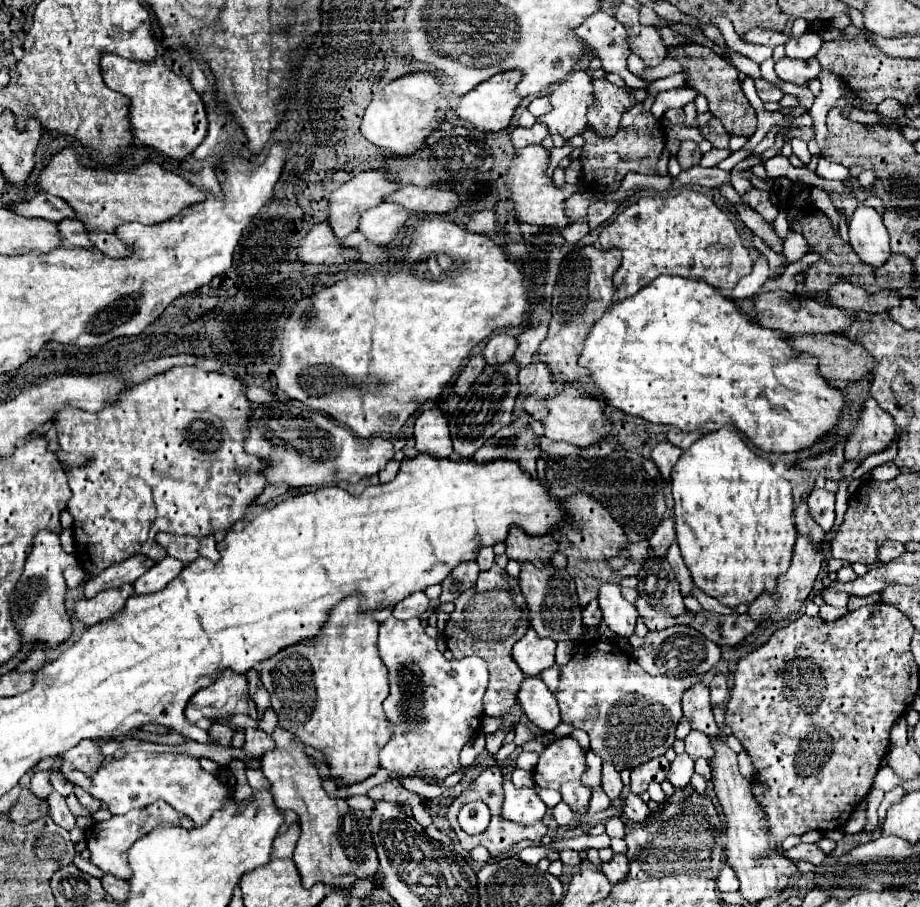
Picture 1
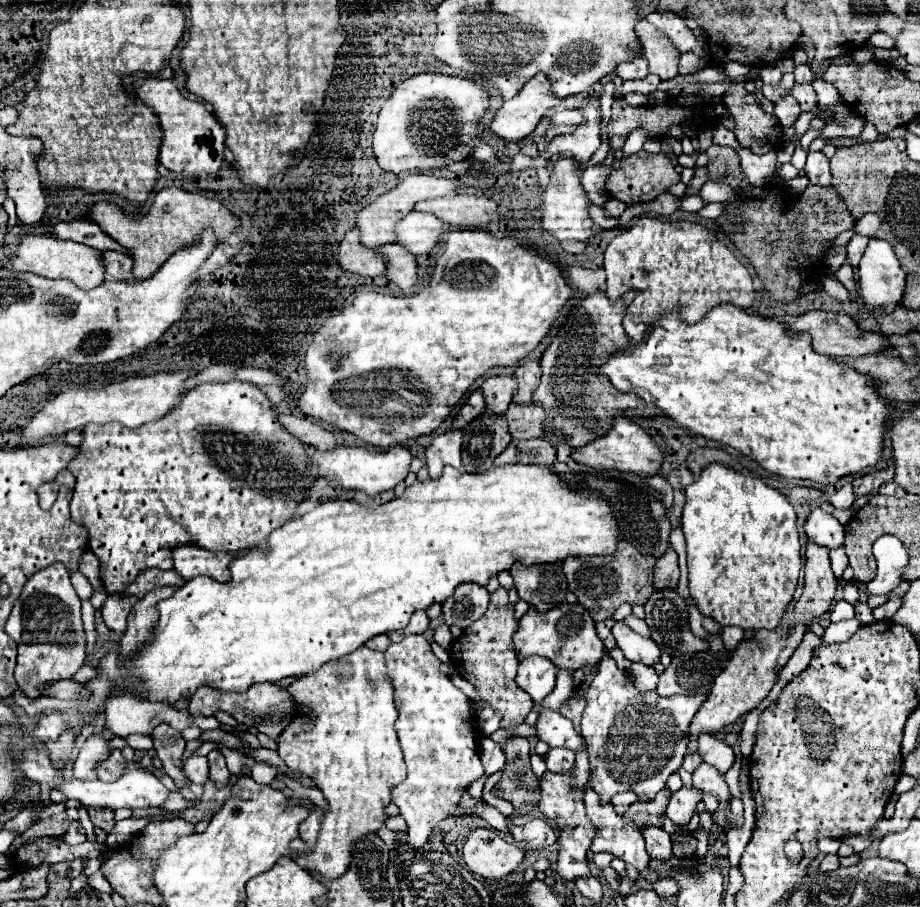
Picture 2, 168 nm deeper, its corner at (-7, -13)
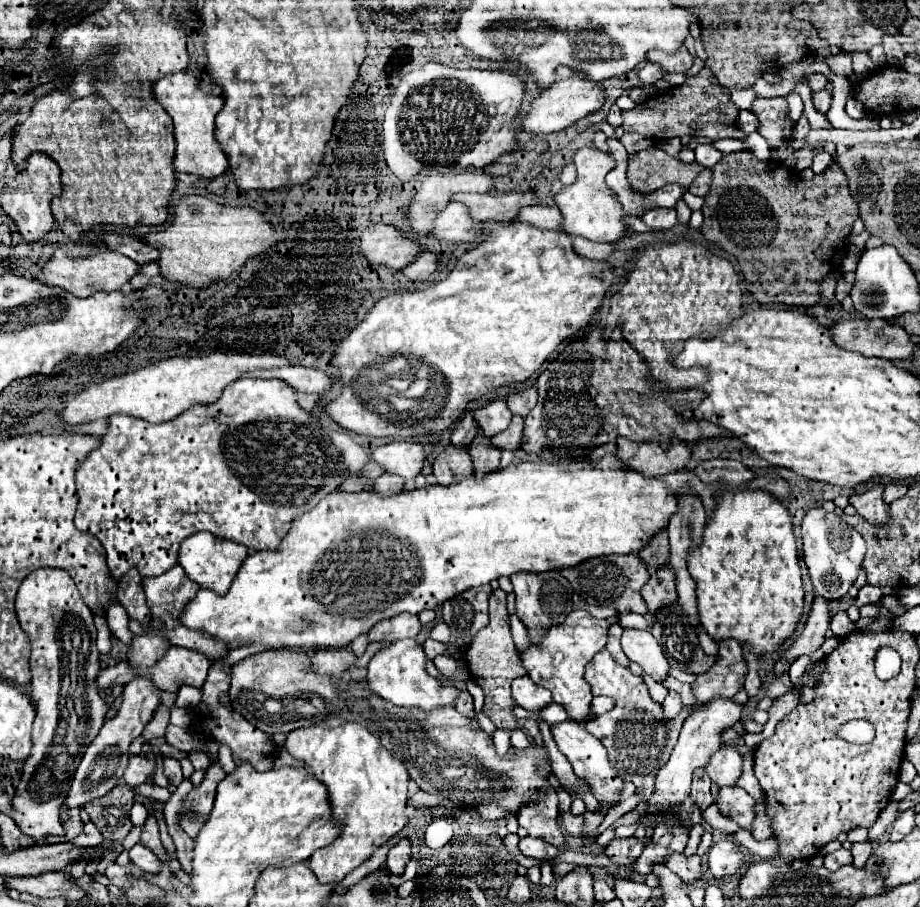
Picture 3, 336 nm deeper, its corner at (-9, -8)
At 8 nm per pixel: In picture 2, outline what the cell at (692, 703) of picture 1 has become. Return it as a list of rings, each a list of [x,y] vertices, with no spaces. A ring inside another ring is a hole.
[[[702,732],[698,736],[698,754],[704,762],[716,766],[720,772],[726,772],[734,764],[734,752],[726,746],[716,734]]]

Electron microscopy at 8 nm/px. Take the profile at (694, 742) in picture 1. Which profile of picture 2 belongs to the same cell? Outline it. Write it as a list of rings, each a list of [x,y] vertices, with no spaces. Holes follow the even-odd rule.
[[[700,762],[700,766],[694,770],[692,782],[698,790],[714,794],[720,800],[720,804],[728,804],[728,800],[730,800],[728,784],[724,780],[724,774],[720,774],[712,764]]]

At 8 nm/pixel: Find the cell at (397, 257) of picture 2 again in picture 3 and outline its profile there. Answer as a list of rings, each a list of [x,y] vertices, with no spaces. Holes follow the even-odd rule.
[[[424,251],[414,263],[404,267],[402,273],[408,279],[428,279],[436,271],[436,265],[438,265],[438,255],[430,253],[430,251]]]

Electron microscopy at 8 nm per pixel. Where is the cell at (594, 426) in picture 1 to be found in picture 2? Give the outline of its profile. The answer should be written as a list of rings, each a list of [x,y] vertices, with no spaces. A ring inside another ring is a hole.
[[[616,416],[612,422],[612,428],[608,430],[608,434],[588,442],[586,446],[580,448],[572,448],[570,456],[580,462],[580,464],[588,464],[588,466],[600,466],[600,468],[618,468],[622,472],[636,472],[642,476],[652,476],[658,472],[660,464],[662,464],[662,452],[660,448],[652,442],[652,438],[640,428],[636,426],[630,418],[622,418]]]

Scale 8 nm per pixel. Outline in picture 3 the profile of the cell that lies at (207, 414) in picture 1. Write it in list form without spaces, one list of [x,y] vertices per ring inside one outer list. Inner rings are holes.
[[[238,379],[224,389],[218,403],[190,407],[186,413],[178,415],[176,419],[172,419],[168,423],[152,425],[144,419],[136,419],[130,415],[112,415],[108,433],[102,437],[100,447],[88,455],[86,463],[76,473],[80,503],[78,503],[74,525],[84,533],[94,535],[102,543],[102,547],[106,549],[106,555],[108,555],[110,571],[116,579],[120,579],[132,567],[136,567],[146,577],[162,575],[178,563],[180,543],[198,531],[210,531],[216,537],[230,539],[234,543],[242,543],[254,551],[276,549],[280,545],[280,541],[286,537],[286,533],[290,531],[290,523],[296,517],[310,511],[312,507],[316,507],[322,497],[336,491],[344,483],[346,475],[348,475],[348,467],[344,465],[340,451],[332,445],[332,441],[318,427],[318,421],[298,405],[298,391],[296,389],[292,389],[288,383],[284,383],[280,379]]]

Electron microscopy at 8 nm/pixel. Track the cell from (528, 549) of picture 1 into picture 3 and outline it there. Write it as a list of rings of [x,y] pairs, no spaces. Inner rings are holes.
[[[546,571],[546,573],[516,573],[510,577],[514,585],[514,595],[516,595],[516,615],[528,629],[530,643],[540,645],[542,633],[546,633],[554,625],[562,625],[570,611],[574,609],[572,605],[572,587],[570,583],[558,573],[558,571]]]

